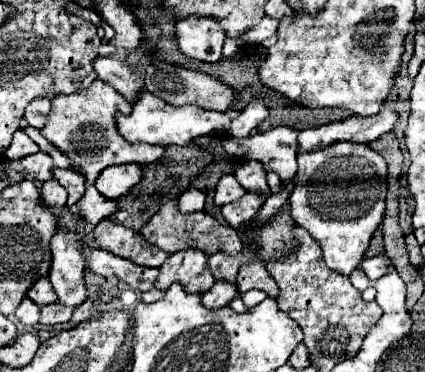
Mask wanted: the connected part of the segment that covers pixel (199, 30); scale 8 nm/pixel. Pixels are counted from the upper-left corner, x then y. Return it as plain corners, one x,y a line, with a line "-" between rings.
210,17
180,19
174,25
174,31
176,31
178,47
184,55
204,63
220,61
226,35
218,27
216,19

